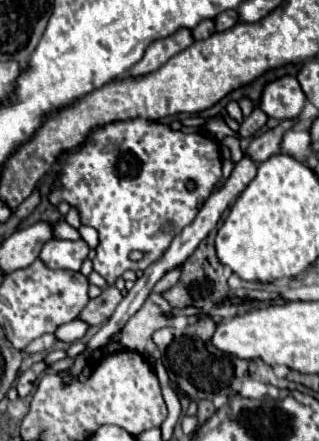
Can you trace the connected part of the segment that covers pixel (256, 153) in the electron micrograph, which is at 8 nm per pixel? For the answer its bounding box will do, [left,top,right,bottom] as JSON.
[246,119,296,163]

